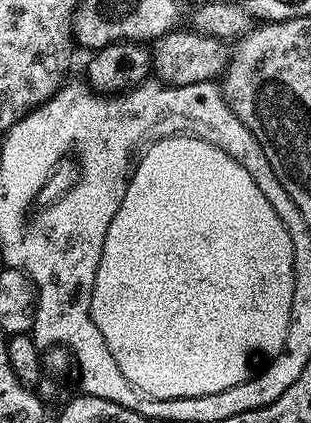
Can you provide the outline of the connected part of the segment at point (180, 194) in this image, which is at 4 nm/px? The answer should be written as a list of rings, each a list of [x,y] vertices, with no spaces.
[[[187,134],[161,138],[141,151],[128,188],[122,193],[120,208],[116,208],[116,216],[112,216],[112,224],[108,224],[108,236],[104,236],[104,252],[96,268],[96,280],[92,288],[90,315],[96,328],[100,328],[100,336],[104,336],[104,344],[108,344],[108,352],[112,352],[120,372],[124,372],[128,381],[142,394],[150,398],[212,396],[212,392],[224,392],[224,388],[236,388],[236,384],[244,384],[244,380],[251,378],[256,368],[282,353],[288,336],[292,306],[292,248],[292,240],[280,216],[276,216],[272,204],[264,200],[264,192],[256,188],[252,176],[248,176],[248,172],[244,172],[244,168],[240,168],[240,164],[236,164],[228,152],[220,152],[220,148]]]

